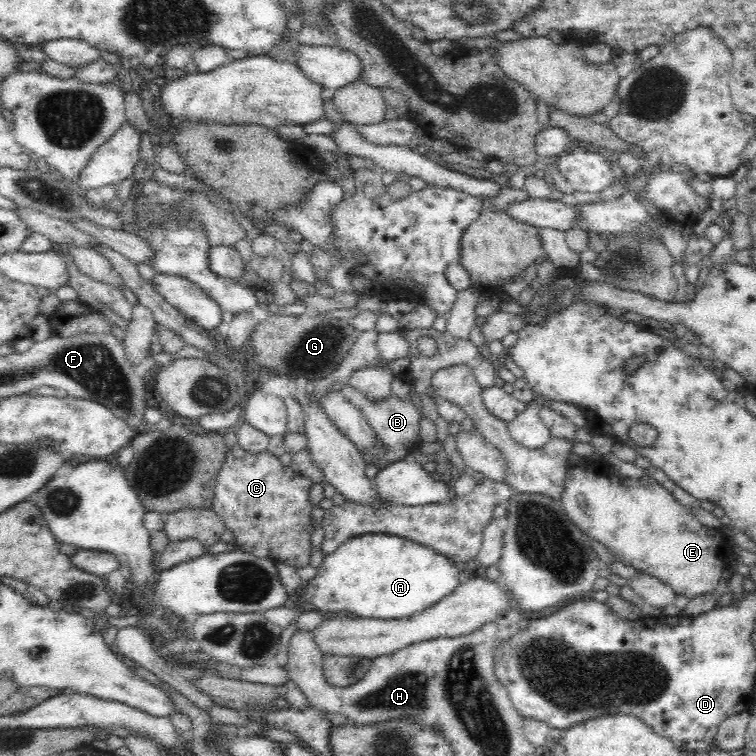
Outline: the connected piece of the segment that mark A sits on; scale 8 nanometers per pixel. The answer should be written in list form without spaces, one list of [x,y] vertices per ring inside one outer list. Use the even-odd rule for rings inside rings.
[[[364,534],[350,538],[334,553],[324,555],[314,578],[303,583],[308,601],[326,615],[354,615],[358,618],[401,619],[425,610],[449,596],[466,575],[466,569],[446,556],[413,541],[390,534]]]

